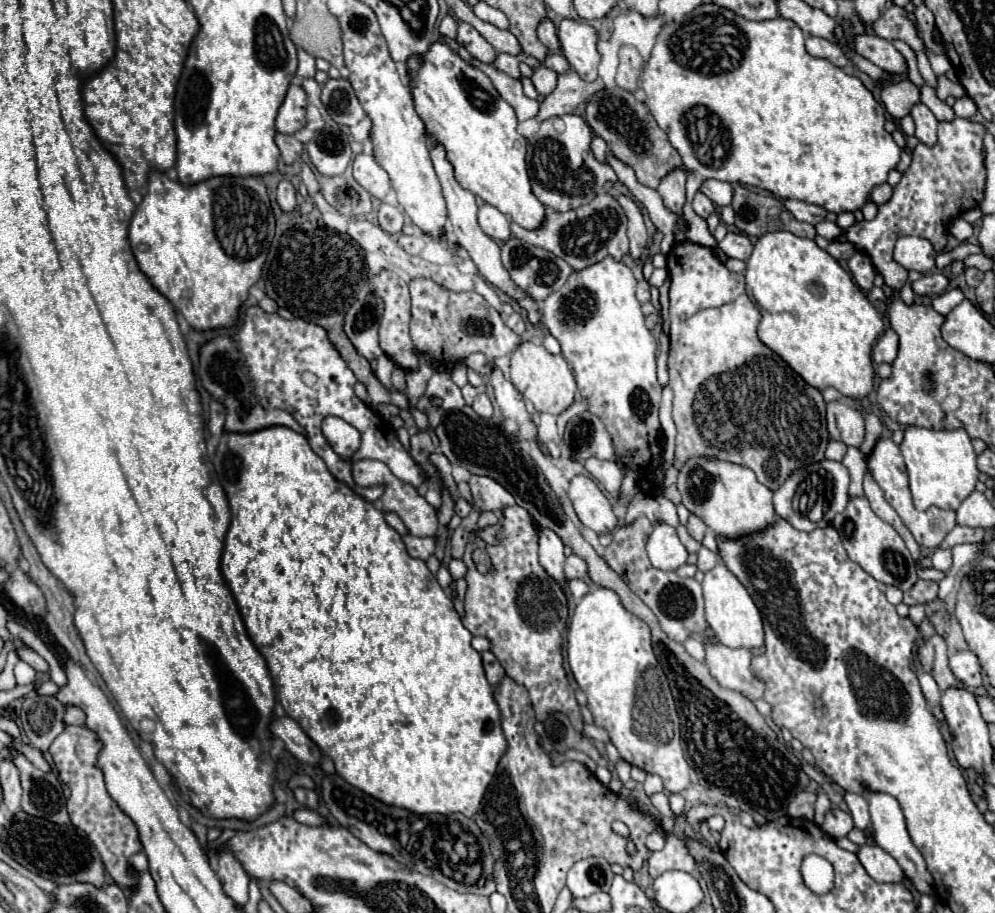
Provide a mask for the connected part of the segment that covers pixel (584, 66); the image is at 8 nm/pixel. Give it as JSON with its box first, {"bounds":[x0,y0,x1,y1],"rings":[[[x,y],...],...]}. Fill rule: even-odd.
{"bounds":[557,19,599,81],"rings":[[[563,19],[557,27],[557,37],[563,49],[565,59],[573,67],[573,71],[583,81],[597,79],[599,51],[597,51],[597,33],[587,23],[577,23],[571,19]]]}

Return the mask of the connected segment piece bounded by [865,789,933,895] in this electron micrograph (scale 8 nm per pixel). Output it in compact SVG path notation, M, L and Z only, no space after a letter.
M867 791L867 803L869 803L869 813L871 813L871 823L875 827L875 843L885 849L899 865L901 869L905 871L907 879L915 885L915 889L919 893L929 893L933 895L933 877L931 873L927 871L927 865L925 865L925 859L921 857L921 853L917 851L917 847L913 845L909 833L907 833L907 827L905 827L905 817L903 817L903 811L897 803L895 797L887 795L887 793L879 793L879 791Z

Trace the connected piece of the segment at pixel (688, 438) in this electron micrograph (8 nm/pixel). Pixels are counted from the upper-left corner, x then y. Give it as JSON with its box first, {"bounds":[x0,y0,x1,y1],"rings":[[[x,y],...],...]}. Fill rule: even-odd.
{"bounds":[669,273,829,491],"rings":[[[737,273],[737,279],[733,283],[725,283],[729,291],[737,291],[737,299],[729,299],[725,307],[705,307],[703,311],[697,311],[697,315],[689,315],[685,323],[671,323],[671,351],[669,351],[669,387],[673,389],[673,421],[677,427],[677,447],[675,447],[675,461],[685,465],[693,457],[707,457],[707,459],[721,459],[727,463],[737,463],[743,467],[749,467],[757,479],[771,491],[777,491],[785,479],[797,471],[799,467],[805,467],[809,463],[819,463],[825,459],[825,447],[829,443],[829,431],[825,421],[825,401],[819,389],[807,385],[801,375],[797,375],[779,355],[775,355],[769,347],[765,347],[757,337],[757,325],[761,321],[759,309],[753,305],[753,301],[745,293],[745,277],[743,273]]]}

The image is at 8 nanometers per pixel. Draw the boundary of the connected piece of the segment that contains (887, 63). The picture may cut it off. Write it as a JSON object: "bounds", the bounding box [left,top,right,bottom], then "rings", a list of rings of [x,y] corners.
{"bounds":[853,33,907,73],"rings":[[[861,33],[853,37],[853,45],[855,51],[869,59],[871,63],[875,63],[877,67],[889,71],[889,73],[905,73],[907,71],[907,63],[905,57],[885,39],[877,37],[875,33]]]}

